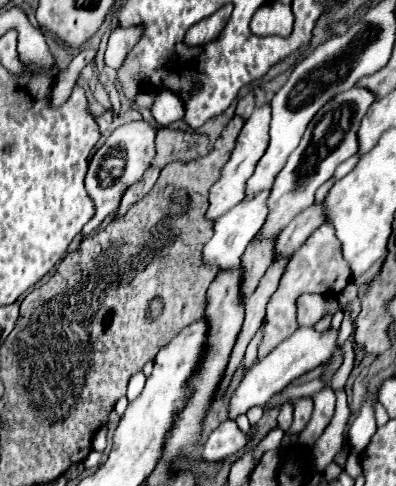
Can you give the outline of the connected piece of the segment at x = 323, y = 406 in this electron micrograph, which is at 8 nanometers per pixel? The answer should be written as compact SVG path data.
M326 388L314 394L314 414L308 422L308 426L300 432L300 444L302 446L314 446L316 438L324 432L324 428L328 426L332 414L334 414L334 406L336 406L336 394L334 390Z

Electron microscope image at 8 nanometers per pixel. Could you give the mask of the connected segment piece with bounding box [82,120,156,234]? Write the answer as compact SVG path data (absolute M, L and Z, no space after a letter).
M134 120L134 122L122 124L120 128L116 128L114 134L110 134L110 138L104 142L104 146L94 154L84 182L86 182L86 190L92 198L92 202L96 206L96 214L84 226L84 230L82 230L84 234L98 230L102 226L102 222L112 212L116 212L126 188L132 186L136 180L140 180L140 176L144 176L144 172L152 166L152 160L156 156L154 138L156 138L156 130L146 120Z

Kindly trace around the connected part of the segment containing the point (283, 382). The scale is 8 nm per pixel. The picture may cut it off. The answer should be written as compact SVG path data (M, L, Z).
M298 328L290 338L280 342L264 360L256 362L248 370L248 374L244 376L242 384L238 386L238 390L234 392L234 396L230 400L230 418L236 418L238 414L250 410L252 406L266 404L268 398L272 398L276 392L284 390L294 378L328 362L336 348L336 342L338 342L338 330L334 330L334 328L328 328L326 332L318 332L314 328Z

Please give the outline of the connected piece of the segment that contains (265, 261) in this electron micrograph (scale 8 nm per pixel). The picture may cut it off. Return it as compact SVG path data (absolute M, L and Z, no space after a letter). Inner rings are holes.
M250 242L242 256L242 276L244 276L244 298L256 290L260 276L264 276L268 264L272 264L274 242Z

